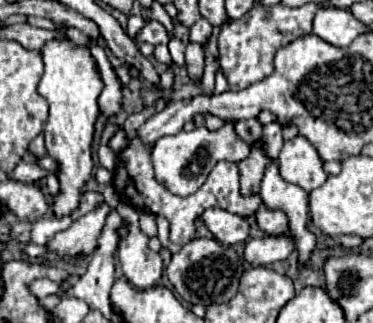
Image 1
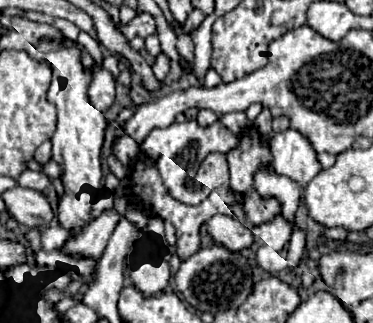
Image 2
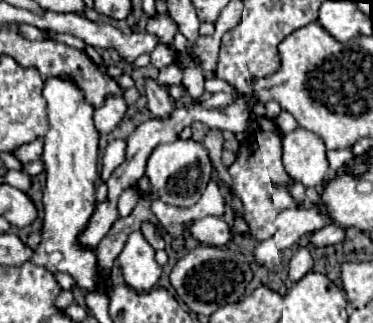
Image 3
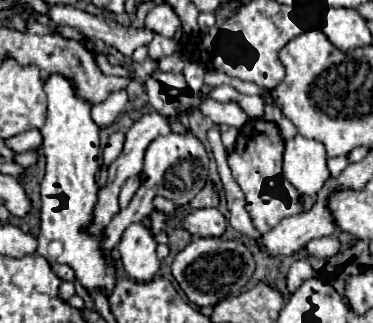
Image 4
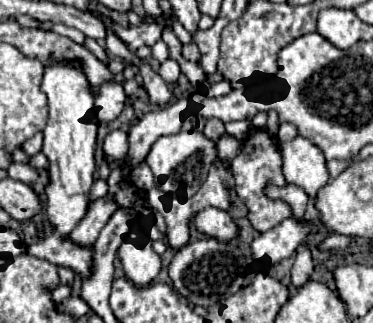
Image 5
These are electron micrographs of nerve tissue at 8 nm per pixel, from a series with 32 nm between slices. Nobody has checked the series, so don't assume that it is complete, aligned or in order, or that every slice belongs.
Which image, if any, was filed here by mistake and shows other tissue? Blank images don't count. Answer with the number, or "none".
none

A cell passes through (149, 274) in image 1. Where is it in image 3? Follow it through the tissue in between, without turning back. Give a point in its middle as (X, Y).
(141, 272)

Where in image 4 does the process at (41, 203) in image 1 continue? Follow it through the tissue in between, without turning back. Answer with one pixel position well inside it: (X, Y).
(2, 189)

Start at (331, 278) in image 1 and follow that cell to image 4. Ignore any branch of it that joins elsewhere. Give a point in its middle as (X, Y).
(363, 292)

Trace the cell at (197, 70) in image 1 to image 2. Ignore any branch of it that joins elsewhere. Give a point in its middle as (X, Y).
(185, 45)

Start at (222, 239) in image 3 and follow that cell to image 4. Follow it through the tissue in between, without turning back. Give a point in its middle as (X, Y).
(205, 222)

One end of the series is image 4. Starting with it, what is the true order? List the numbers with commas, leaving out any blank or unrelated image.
4, 3, 5, 2, 1

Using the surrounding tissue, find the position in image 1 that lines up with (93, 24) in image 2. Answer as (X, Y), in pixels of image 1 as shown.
(101, 32)

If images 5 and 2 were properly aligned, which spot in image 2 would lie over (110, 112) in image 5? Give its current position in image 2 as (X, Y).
(102, 104)

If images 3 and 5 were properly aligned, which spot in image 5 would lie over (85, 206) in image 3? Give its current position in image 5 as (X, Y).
(85, 198)

